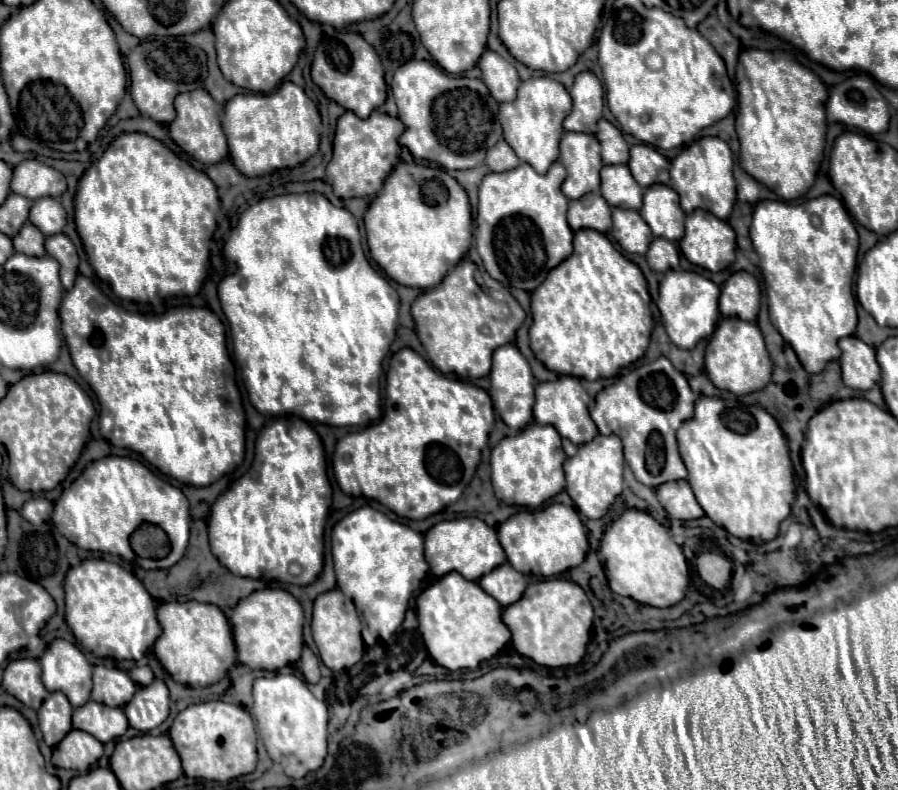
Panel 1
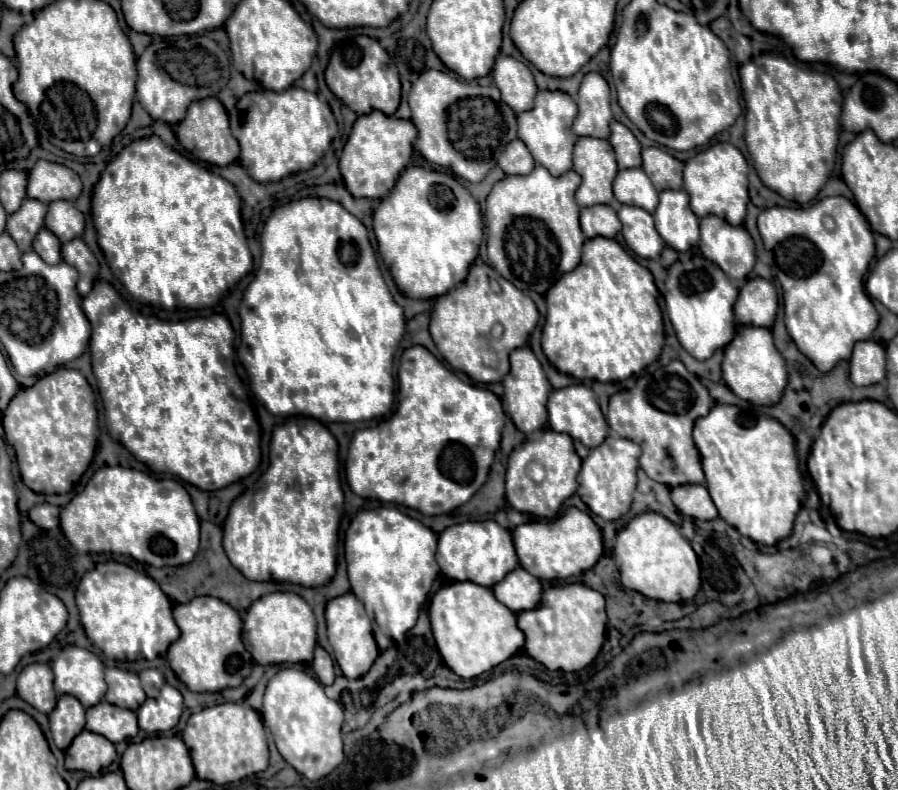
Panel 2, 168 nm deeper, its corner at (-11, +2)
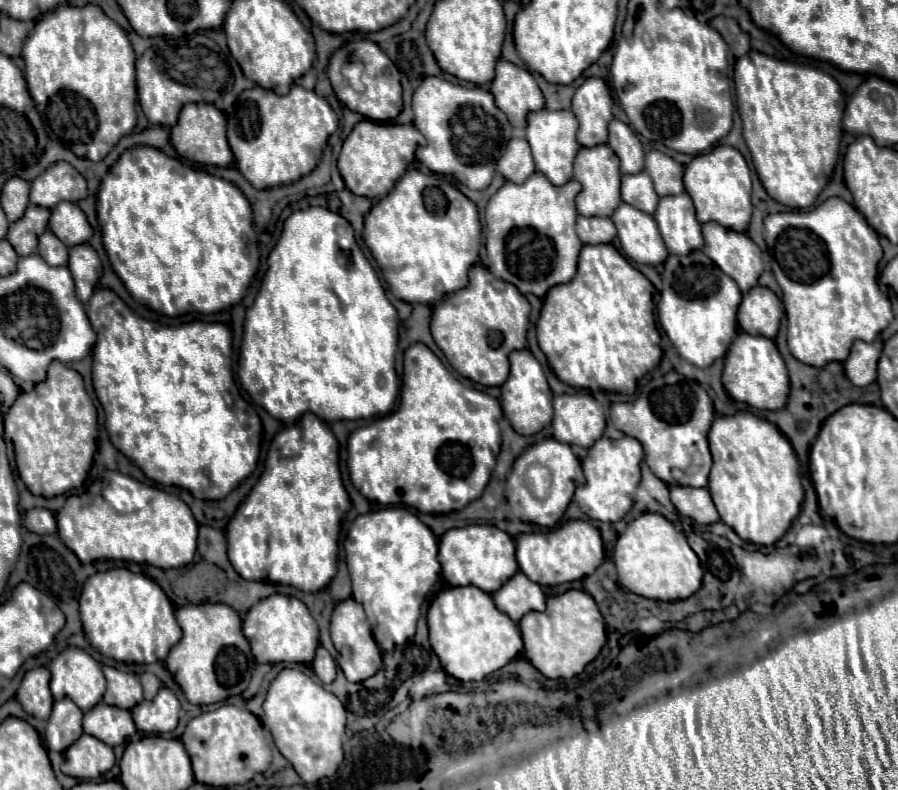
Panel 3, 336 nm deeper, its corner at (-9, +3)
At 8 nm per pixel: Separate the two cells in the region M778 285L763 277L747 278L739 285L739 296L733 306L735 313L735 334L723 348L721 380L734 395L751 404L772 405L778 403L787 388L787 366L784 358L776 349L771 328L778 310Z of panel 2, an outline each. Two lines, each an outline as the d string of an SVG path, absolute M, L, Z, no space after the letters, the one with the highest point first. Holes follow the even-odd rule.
M747 278L739 285L739 296L733 306L735 322L771 329L779 306L777 290L774 281Z
M737 324L732 341L722 352L721 380L734 395L756 406L778 403L787 388L788 373L786 362L773 342L771 329Z

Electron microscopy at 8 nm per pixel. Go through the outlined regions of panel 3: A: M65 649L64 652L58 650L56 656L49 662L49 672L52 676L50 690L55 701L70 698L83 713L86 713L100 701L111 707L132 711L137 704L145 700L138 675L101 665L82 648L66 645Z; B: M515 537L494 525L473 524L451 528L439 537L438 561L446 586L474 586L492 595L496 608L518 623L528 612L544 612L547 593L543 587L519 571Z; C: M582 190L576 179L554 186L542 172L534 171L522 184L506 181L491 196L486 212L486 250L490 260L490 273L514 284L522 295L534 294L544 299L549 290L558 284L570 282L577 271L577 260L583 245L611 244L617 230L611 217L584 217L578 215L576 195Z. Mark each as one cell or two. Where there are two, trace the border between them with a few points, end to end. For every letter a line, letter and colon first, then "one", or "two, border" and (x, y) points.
A: two, border (102, 665), (102, 673), (106, 680), (105, 690), (102, 693), (103, 700)
B: two, border (519, 571), (516, 571), (490, 594)
C: two, border (578, 215), (574, 228), (578, 239), (583, 244)

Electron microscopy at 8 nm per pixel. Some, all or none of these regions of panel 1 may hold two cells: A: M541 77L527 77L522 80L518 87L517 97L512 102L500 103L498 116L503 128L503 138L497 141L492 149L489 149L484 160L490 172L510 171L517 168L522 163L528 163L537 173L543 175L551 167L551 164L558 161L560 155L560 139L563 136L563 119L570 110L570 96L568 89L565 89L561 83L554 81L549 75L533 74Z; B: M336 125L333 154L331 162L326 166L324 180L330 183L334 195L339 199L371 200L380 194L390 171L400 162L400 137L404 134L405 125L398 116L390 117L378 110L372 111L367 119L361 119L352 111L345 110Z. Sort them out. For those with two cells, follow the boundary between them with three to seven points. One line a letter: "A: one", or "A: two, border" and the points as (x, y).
A: two, border (504, 137), (504, 140), (522, 161)
B: one

